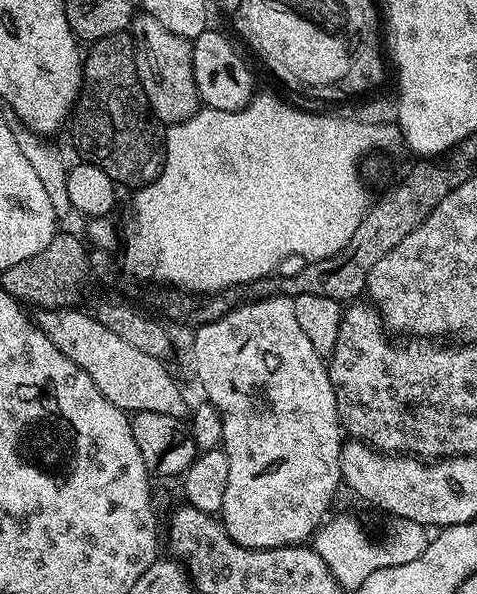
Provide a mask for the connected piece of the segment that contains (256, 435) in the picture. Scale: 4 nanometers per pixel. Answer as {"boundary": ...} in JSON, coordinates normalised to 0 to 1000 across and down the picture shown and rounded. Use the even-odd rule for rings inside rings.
{"boundary":[[[589,498],[541,502],[514,510],[514,515],[488,515],[457,539],[413,547],[398,577],[403,596],[411,601],[411,630],[419,635],[421,653],[428,655],[426,668],[444,677],[465,700],[465,756],[474,774],[482,774],[482,808],[474,815],[474,830],[457,870],[470,880],[478,904],[526,926],[625,919],[644,914],[690,870],[688,857],[704,838],[704,823],[715,823],[717,818],[717,766],[725,737],[717,729],[713,689],[681,604],[667,593],[658,593],[658,579],[650,579],[642,559],[633,559],[633,551],[625,547],[612,503]]]}

